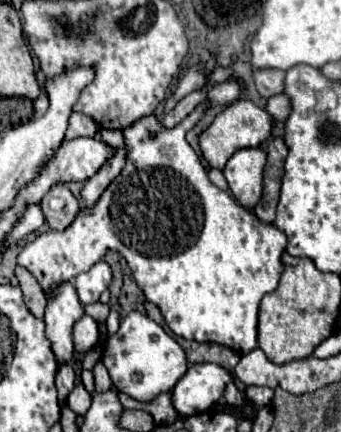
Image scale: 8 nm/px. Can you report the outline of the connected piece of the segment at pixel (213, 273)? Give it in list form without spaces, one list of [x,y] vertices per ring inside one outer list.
[[[236,81],[214,83],[208,89],[206,99],[174,129],[164,129],[154,115],[126,127],[124,139],[128,157],[122,173],[106,187],[96,205],[80,207],[70,227],[62,231],[48,229],[32,243],[26,243],[18,253],[18,263],[38,279],[46,293],[50,293],[56,283],[72,281],[76,275],[88,271],[106,255],[106,251],[118,251],[130,265],[134,281],[144,297],[160,307],[166,325],[176,335],[198,343],[218,343],[242,355],[256,349],[258,305],[266,293],[272,293],[278,287],[282,273],[280,257],[286,251],[286,235],[274,225],[262,223],[228,193],[214,187],[200,157],[184,139],[186,131],[202,119],[208,107],[228,105],[238,97],[240,87]]]

